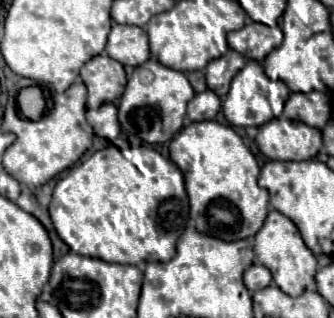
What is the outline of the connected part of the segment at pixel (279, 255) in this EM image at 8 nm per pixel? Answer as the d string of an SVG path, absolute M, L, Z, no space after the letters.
M274 209L268 213L262 229L254 237L254 253L256 253L256 259L264 267L270 269L274 283L278 287L282 287L284 293L288 293L292 297L298 297L306 289L310 289L310 291L316 289L314 275L318 271L318 261L316 261L314 253L304 245L298 227L288 217L284 217L282 213L278 213Z

